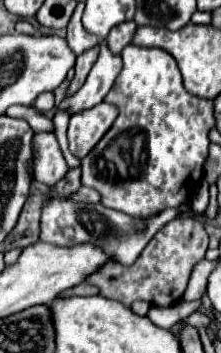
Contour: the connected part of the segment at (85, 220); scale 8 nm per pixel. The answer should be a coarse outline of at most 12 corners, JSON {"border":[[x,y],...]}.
{"border":[[51,187],[41,209],[43,241],[109,245],[131,265],[151,237],[189,211],[165,209],[145,219],[61,197]]}

